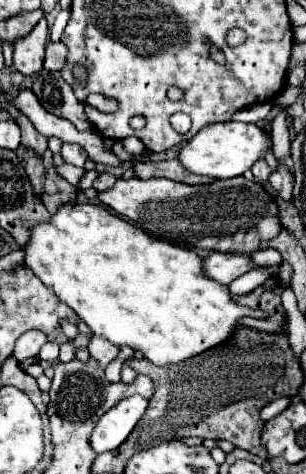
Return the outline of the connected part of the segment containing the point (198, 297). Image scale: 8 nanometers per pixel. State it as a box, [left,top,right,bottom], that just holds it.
[23,204,267,366]

